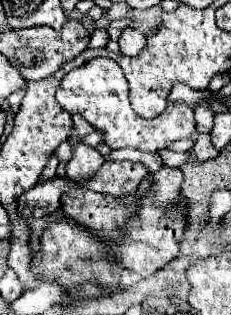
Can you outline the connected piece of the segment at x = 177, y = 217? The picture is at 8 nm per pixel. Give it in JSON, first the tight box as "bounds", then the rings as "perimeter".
{"bounds":[62,165,186,277],"perimeter":[[[162,165],[160,171],[154,173],[154,185],[148,197],[142,199],[136,199],[134,195],[112,197],[72,185],[62,197],[62,209],[72,221],[78,221],[80,225],[86,225],[94,233],[112,239],[116,243],[114,253],[120,257],[122,267],[138,273],[140,277],[150,277],[154,275],[154,271],[162,269],[178,255],[176,241],[182,237],[186,227],[180,185],[182,171]]]}

